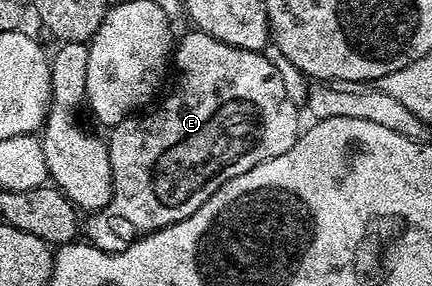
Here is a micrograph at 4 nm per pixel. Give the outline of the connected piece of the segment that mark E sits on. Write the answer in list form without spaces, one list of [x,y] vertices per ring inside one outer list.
[[[189,29],[189,32],[182,39],[180,36],[176,40],[175,50],[171,55],[171,67],[172,70],[177,70],[177,80],[174,81],[169,96],[162,101],[161,107],[154,106],[152,108],[154,111],[150,115],[134,113],[108,132],[107,144],[110,155],[111,177],[113,178],[113,192],[111,193],[110,203],[103,210],[105,220],[102,223],[97,220],[97,217],[87,218],[89,220],[86,223],[84,220],[83,235],[88,242],[94,245],[113,245],[109,243],[115,242],[120,237],[121,223],[130,223],[131,226],[138,227],[138,232],[148,233],[157,231],[160,227],[183,221],[187,217],[191,217],[191,213],[195,213],[195,209],[199,209],[199,205],[203,205],[203,201],[207,201],[207,197],[211,197],[220,187],[227,185],[227,181],[247,173],[247,169],[255,169],[255,165],[259,165],[263,161],[271,161],[271,157],[279,157],[279,153],[287,153],[287,149],[291,149],[291,145],[295,145],[297,136],[303,130],[303,123],[297,120],[297,107],[293,104],[288,89],[285,88],[285,79],[281,76],[280,69],[267,56],[268,54],[260,51],[244,51],[238,47],[232,47],[196,29]]]

